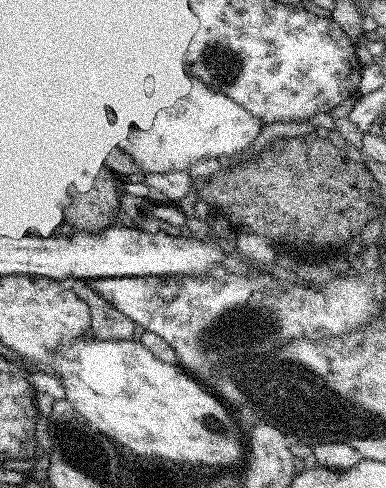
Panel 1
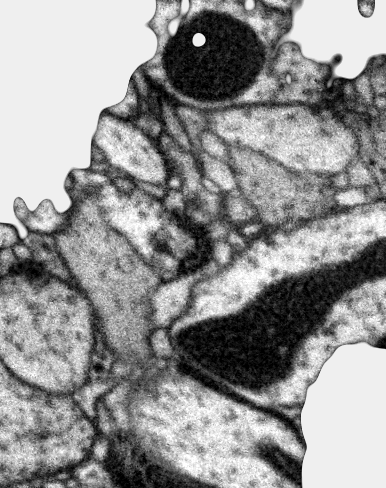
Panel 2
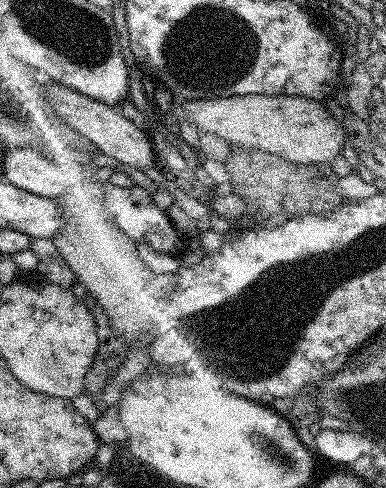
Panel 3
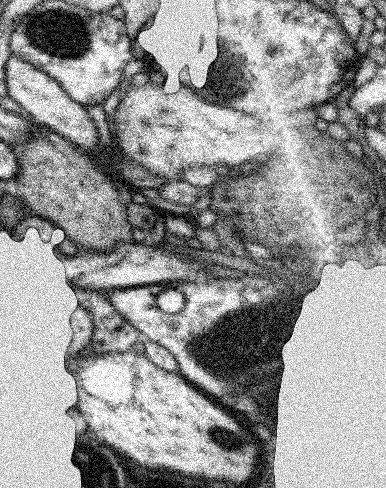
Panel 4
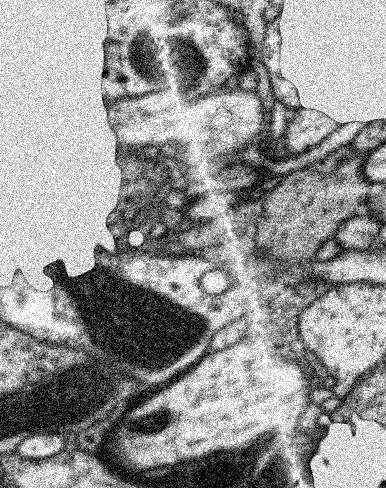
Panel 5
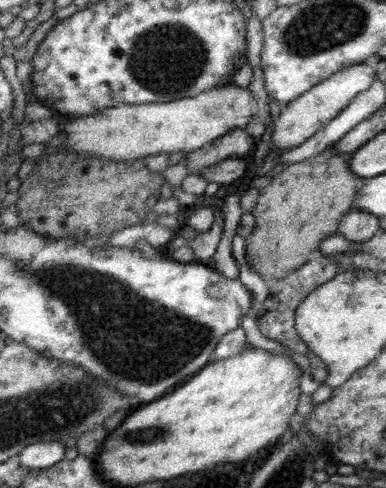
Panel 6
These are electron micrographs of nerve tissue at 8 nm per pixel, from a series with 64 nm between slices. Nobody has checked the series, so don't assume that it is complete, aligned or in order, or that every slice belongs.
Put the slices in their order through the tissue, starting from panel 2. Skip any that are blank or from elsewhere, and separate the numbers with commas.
2, 3, 6, 5, 4, 1

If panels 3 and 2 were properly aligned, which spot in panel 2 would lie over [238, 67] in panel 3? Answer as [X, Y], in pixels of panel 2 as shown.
[243, 75]

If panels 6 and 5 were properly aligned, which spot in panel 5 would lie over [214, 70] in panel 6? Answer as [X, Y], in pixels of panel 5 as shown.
[217, 79]

